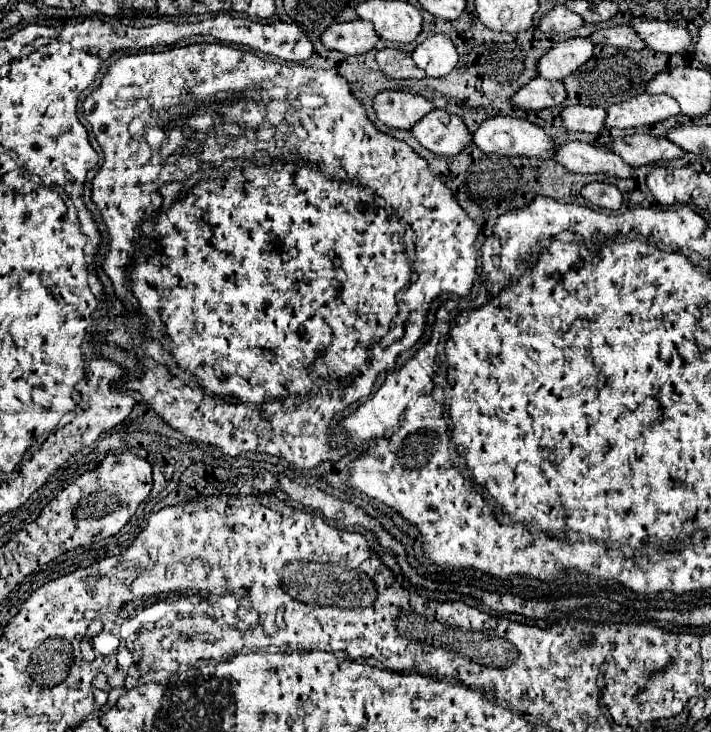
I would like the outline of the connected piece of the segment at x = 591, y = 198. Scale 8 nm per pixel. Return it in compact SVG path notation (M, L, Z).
M589 183L583 187L581 195L585 197L587 203L601 209L617 211L621 207L621 191L609 183Z

